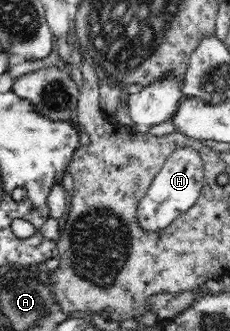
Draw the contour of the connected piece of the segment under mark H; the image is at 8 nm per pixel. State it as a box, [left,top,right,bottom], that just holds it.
[138,147,204,231]

